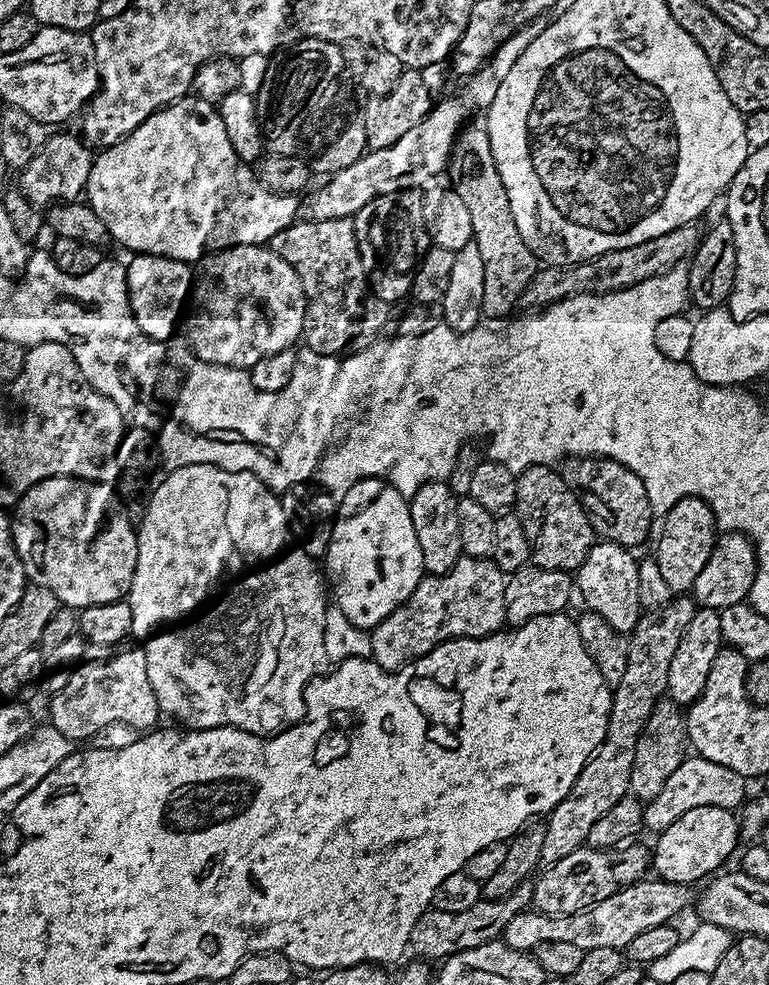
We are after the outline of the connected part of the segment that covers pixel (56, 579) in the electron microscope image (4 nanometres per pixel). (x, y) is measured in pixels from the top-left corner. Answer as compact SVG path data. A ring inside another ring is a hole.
M77 476L46 478L29 488L15 505L14 546L22 558L29 581L54 590L61 605L77 610L98 606L125 599L132 584L138 558L137 529L128 519L129 513L112 484L97 484L95 480L80 480Z

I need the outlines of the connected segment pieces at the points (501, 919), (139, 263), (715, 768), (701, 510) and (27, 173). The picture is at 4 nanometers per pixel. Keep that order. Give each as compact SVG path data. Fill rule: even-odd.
M525 882L519 884L504 900L486 900L481 898L478 902L474 902L474 906L470 906L470 910L462 910L461 912L438 912L435 910L423 912L414 926L414 930L408 936L410 952L416 955L413 957L419 958L424 962L433 962L432 960L443 962L448 957L458 954L462 950L474 950L474 946L482 946L483 944L489 944L492 940L501 939L506 926L510 926L512 919L532 904L533 889L531 883Z
M133 255L127 263L128 297L131 310L138 322L139 329L151 340L169 341L174 328L182 318L182 306L186 304L191 293L191 284L194 279L193 267L185 260L168 259L165 256ZM181 312L181 316L180 316Z
M695 754L689 755L682 766L674 770L670 782L666 782L666 786L662 788L662 794L644 804L644 828L653 834L664 832L671 824L678 822L678 818L686 814L686 810L698 810L698 806L739 809L749 795L744 784L747 784L746 777L742 774L726 766L718 766L718 762L710 762Z
M684 496L663 515L662 532L656 544L654 559L666 586L673 595L691 591L695 578L710 554L716 541L716 528L713 512L704 500L696 496Z
M56 130L48 141L38 150L30 166L19 169L18 189L35 206L55 206L61 202L76 202L85 195L94 152L79 135L71 136L68 132Z

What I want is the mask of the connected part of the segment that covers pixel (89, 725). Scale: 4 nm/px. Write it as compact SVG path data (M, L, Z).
M124 646L111 654L101 655L104 656L101 660L85 659L69 671L66 686L62 686L62 690L51 693L50 696L52 705L48 708L47 719L54 729L64 734L68 739L87 742L92 735L98 734L98 730L102 730L114 722L134 726L137 730L152 730L161 723L161 721L159 722L162 719L160 703L154 694L154 686L150 686L150 674L146 670L144 649L140 646L128 647Z

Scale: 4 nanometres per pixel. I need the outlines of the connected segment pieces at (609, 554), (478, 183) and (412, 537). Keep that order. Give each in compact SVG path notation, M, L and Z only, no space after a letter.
M607 542L593 543L588 557L575 573L574 580L578 585L578 596L585 600L587 611L596 612L614 628L623 634L632 633L642 615L638 598L637 557L629 549Z
M465 123L456 138L456 145L452 147L452 158L448 162L446 176L449 176L450 187L466 202L466 210L470 210L470 226L474 247L482 258L482 298L480 310L485 317L500 320L511 314L521 303L528 283L534 278L538 269L536 255L526 246L522 234L518 234L518 222L514 222L514 214L510 210L510 198L506 194L506 186L502 186L502 178L498 174L498 166L494 162L494 152L490 146L490 134L487 123Z
M359 480L339 497L326 557L326 576L335 607L340 608L354 626L365 630L378 627L393 610L406 602L406 598L410 598L410 594L414 594L418 582L426 575L418 534L414 534L414 518L408 506L409 501L387 480Z

